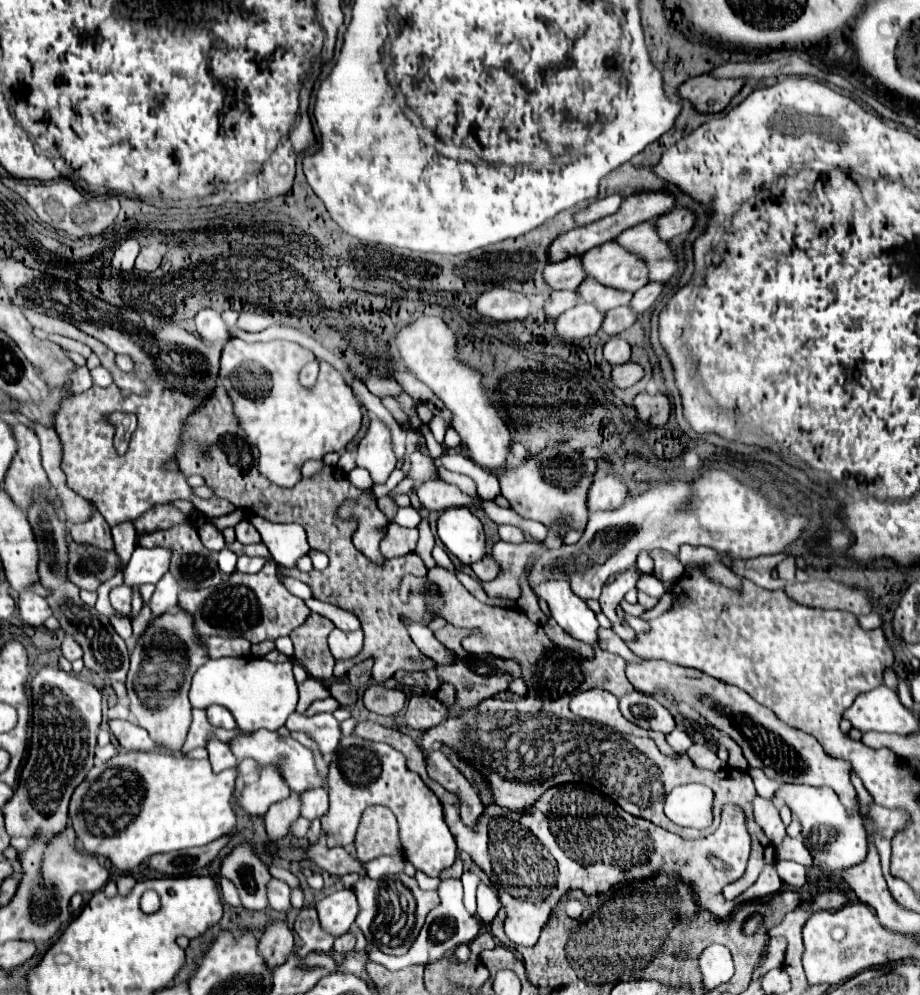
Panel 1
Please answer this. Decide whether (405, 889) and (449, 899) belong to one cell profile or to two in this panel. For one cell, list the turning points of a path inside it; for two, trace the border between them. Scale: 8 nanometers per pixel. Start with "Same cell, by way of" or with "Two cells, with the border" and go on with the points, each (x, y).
Two cells, with the border (410, 946), (418, 937), (430, 910), (436, 908), (440, 903), (438, 891)

